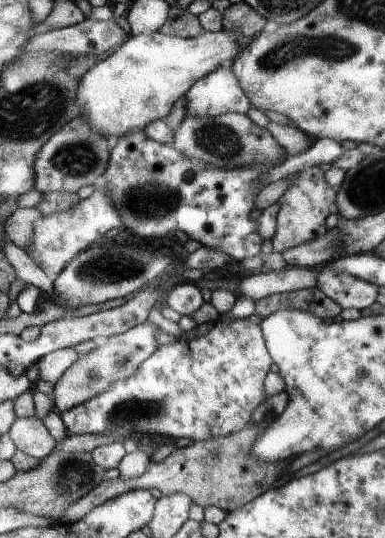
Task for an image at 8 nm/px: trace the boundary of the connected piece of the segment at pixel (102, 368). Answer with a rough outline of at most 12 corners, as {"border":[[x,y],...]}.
{"border":[[149,321],[81,354],[54,388],[56,410],[102,394],[154,353]]}

